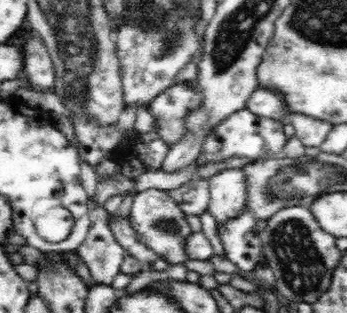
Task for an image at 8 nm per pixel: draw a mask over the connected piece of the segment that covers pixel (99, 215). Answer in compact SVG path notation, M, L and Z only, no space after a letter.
M88 203L91 226L77 252L86 263L92 277L92 284L110 285L128 252L117 242L110 229L109 213L104 206Z

